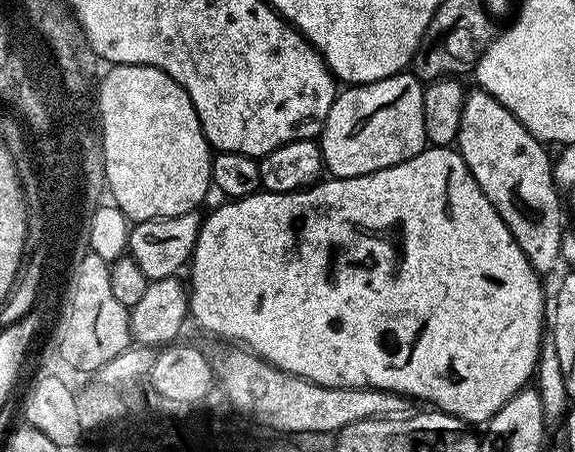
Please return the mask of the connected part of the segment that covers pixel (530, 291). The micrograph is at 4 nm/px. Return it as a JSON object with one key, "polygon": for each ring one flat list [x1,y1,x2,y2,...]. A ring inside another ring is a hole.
{"polygon":[[433,147,431,150,422,151,414,158,408,160,407,167,407,170,403,167,387,168,386,170,378,170,374,174,366,174,358,178,346,178,345,180,328,178,328,181,325,179,323,182,317,182,302,192,266,192,261,190,241,200,220,202,224,204,218,205,213,210,212,216,205,215,203,217,200,225,200,233,198,234,198,242,192,251,190,261,192,284,190,280,190,287,188,288,188,311,191,319,193,321,196,319,196,324,202,331,209,332,212,336,221,336,222,339,228,340,224,342,235,342,237,345,243,346,247,351,273,364,275,368,281,368,282,371,289,372,295,376,301,376,304,380,321,384,327,388,377,388,378,390,386,390,387,392,397,392,398,394,407,396,409,401,412,402,425,400,428,403,425,405,450,414,451,416,457,416,458,419,463,420,469,426,477,426,476,424,484,426,487,425,494,414,498,414,498,410,502,410,502,406,506,406,506,402,510,402,510,398,514,398,524,388,529,387,530,381,533,379,536,371,536,364,540,361,540,344,545,338,545,329,543,330,543,328,546,328,544,288,540,285,541,277,530,266,526,254,522,254,518,242,514,242,514,238,510,234,506,222,500,217,498,210,494,210,490,198,486,198,486,194,478,186,474,174,470,174,466,162,460,157,459,151,455,147],[416,168,449,168,449,172,419,172]]}

